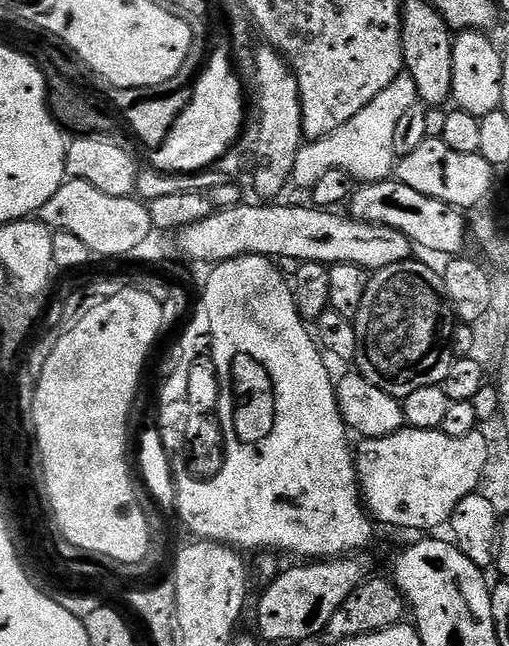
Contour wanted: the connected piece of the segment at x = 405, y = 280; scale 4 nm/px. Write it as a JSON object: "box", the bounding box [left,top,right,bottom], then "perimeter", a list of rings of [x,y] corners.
{"box":[354,258,458,398],"perimeter":[[[416,258],[398,262],[394,266],[375,269],[371,273],[366,294],[362,298],[359,314],[354,318],[358,334],[358,350],[355,367],[378,390],[397,398],[405,398],[414,390],[423,387],[443,385],[446,374],[450,374],[453,355],[450,351],[452,330],[458,323],[458,317],[452,310],[452,303],[444,293],[444,281],[441,273],[428,264],[419,264]]]}

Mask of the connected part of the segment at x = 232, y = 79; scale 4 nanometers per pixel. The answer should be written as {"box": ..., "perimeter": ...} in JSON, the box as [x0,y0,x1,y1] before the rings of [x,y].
{"box":[151,46,246,174],"perimeter":[[[224,46],[214,49],[208,65],[203,65],[195,81],[186,110],[182,110],[174,122],[168,137],[157,148],[151,149],[152,164],[160,174],[203,172],[230,152],[240,138],[245,121],[246,103],[240,97],[240,88],[242,81],[233,67],[229,49]]]}

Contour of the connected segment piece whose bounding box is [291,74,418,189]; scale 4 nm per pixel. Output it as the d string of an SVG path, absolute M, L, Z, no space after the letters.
M406 74L394 78L394 82L390 82L390 86L386 86L386 90L382 90L382 94L378 94L374 98L374 102L370 102L370 106L362 106L362 110L358 110L358 114L354 114L354 118L350 118L350 122L346 122L346 126L338 126L338 130L334 130L334 134L324 136L321 140L305 143L301 147L296 159L296 169L292 171L291 183L307 189L316 184L324 172L328 172L332 168L342 170L347 176L352 177L353 181L366 184L389 179L393 175L394 165L398 160L394 154L394 134L398 130L398 121L401 120L402 114L406 114L406 110L410 110L410 106L414 106L417 102L414 78L410 78Z

